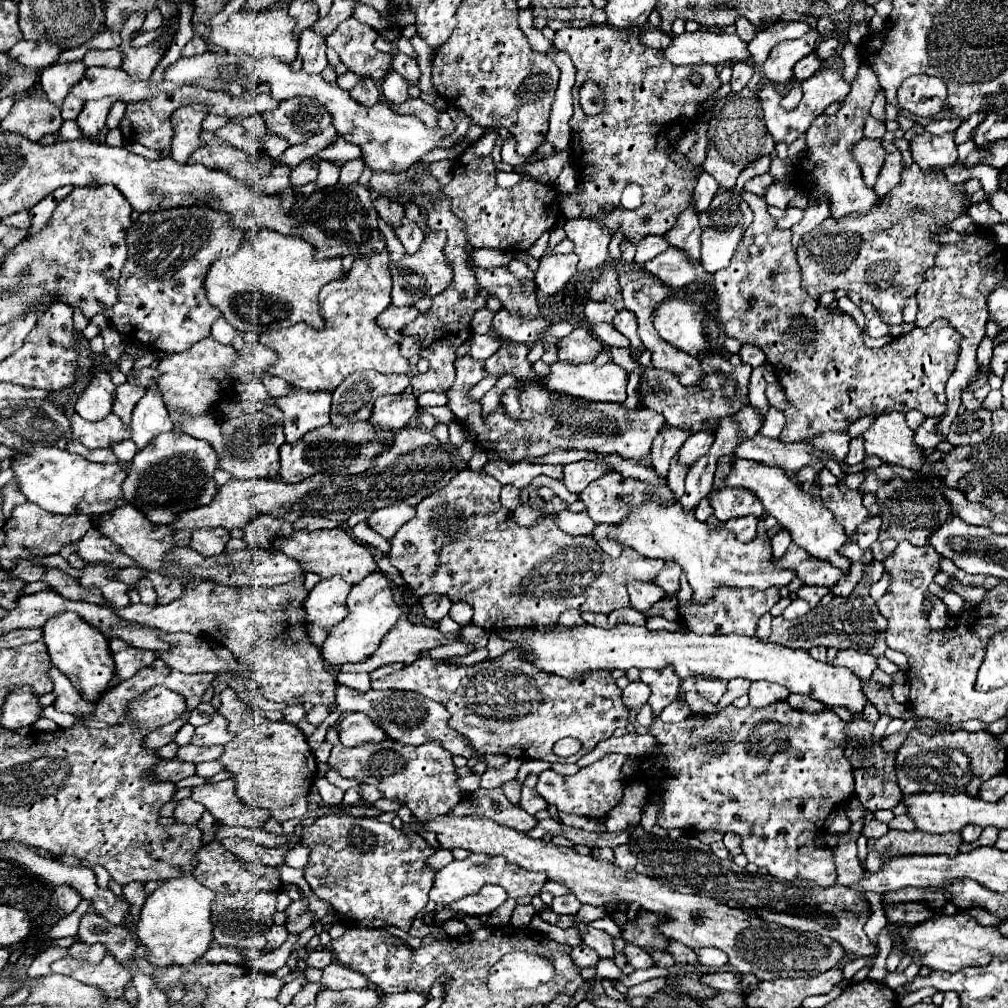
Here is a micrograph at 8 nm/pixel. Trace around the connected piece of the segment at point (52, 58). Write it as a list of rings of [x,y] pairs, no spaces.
[[[46,38],[40,40],[18,40],[12,50],[8,52],[8,56],[12,56],[14,60],[18,60],[24,66],[40,66],[46,68],[50,64],[56,62],[56,56],[60,56],[62,46],[60,44],[50,44]]]

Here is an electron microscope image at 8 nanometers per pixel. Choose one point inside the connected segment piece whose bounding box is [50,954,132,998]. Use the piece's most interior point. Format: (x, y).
(110, 975)

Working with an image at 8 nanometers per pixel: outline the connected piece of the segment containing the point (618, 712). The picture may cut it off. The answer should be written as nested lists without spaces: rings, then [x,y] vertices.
[[[506,652],[500,658],[486,660],[476,666],[454,666],[446,660],[436,658],[418,658],[416,664],[404,666],[402,670],[372,682],[374,690],[410,690],[422,692],[422,696],[432,698],[446,706],[450,712],[448,726],[456,732],[464,734],[478,754],[506,754],[512,758],[538,758],[546,762],[568,762],[552,752],[556,740],[564,736],[574,736],[582,742],[582,750],[574,754],[574,762],[580,760],[586,752],[594,750],[594,746],[610,738],[616,728],[624,728],[628,724],[628,712],[620,700],[620,688],[614,684],[610,672],[588,672],[584,680],[564,680],[560,676],[548,676],[548,672],[540,672],[540,668],[532,668],[528,660],[520,660],[516,652]]]

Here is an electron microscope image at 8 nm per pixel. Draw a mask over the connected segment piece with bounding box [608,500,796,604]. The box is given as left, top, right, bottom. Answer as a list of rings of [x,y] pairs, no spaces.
[[[652,500],[636,506],[626,520],[614,524],[610,530],[612,540],[634,548],[646,558],[674,560],[688,574],[688,582],[694,590],[694,602],[706,604],[718,586],[730,588],[782,588],[788,586],[796,574],[786,568],[776,568],[772,564],[772,548],[770,542],[762,538],[754,538],[750,542],[736,540],[734,532],[728,532],[724,526],[708,526],[706,522],[698,522],[694,512],[684,512],[680,502],[662,504],[660,500]]]

